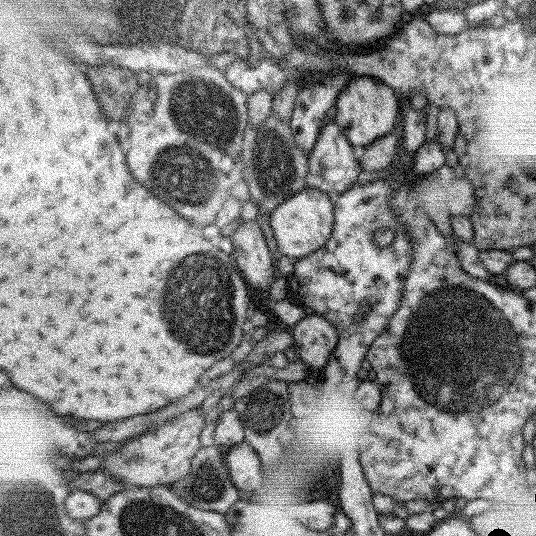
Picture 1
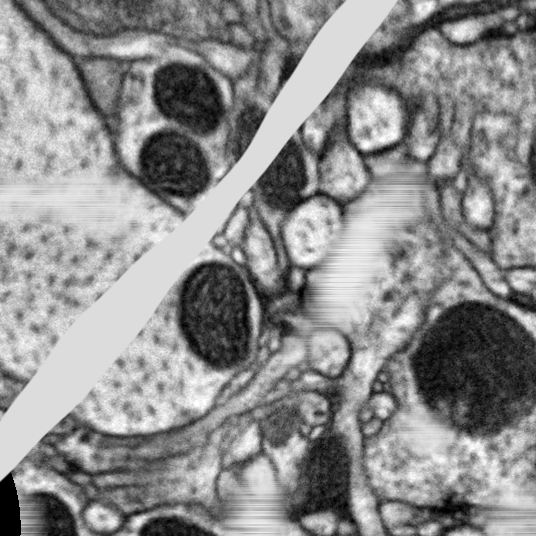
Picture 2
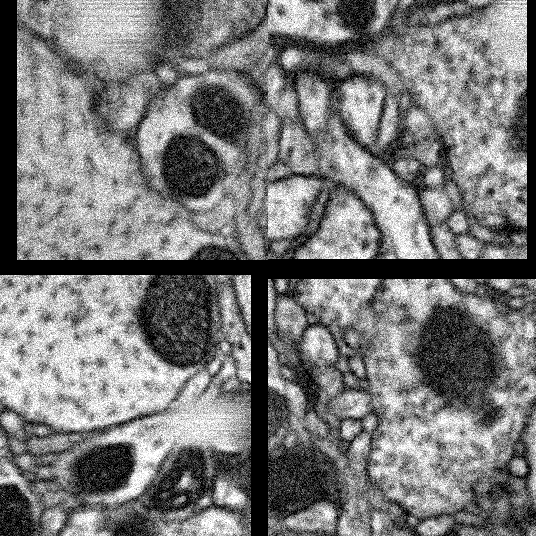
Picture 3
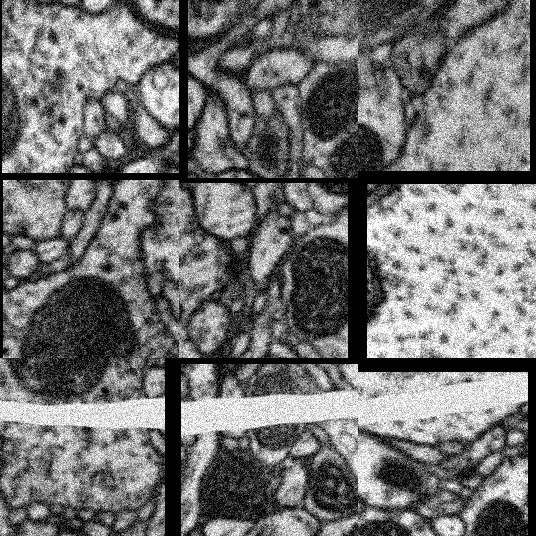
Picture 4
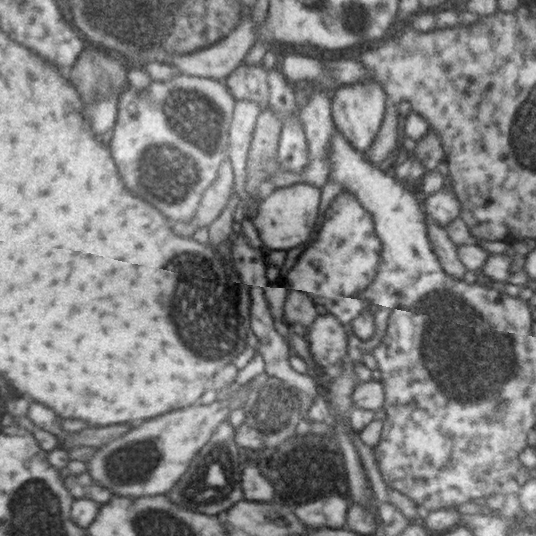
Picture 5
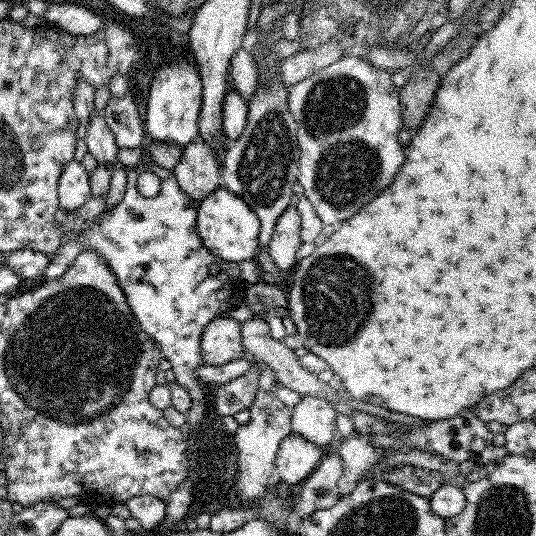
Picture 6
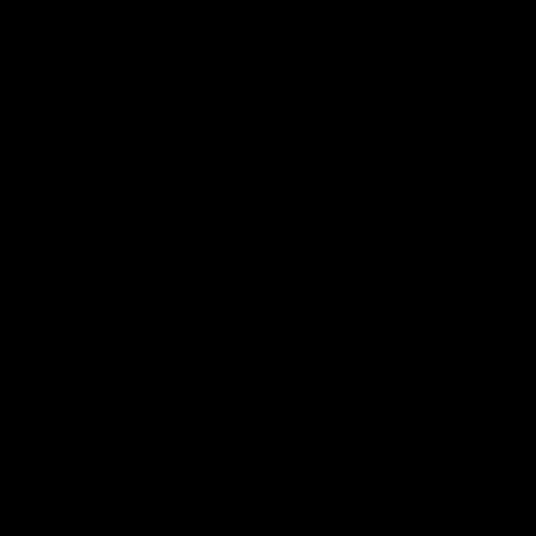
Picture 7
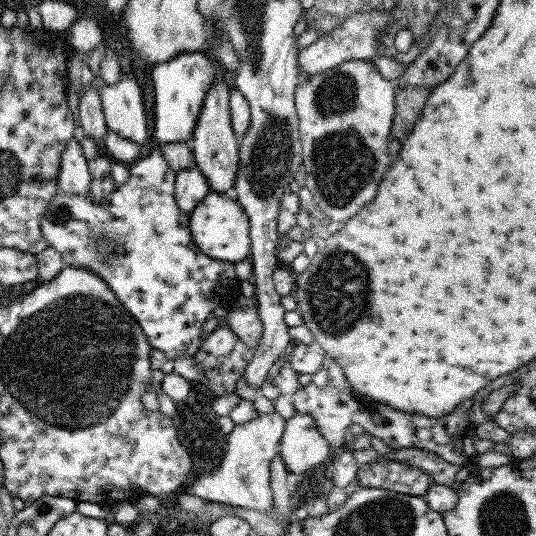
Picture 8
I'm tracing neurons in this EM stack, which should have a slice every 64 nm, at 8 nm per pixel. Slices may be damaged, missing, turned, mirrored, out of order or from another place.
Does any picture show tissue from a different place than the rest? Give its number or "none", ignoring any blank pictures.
none

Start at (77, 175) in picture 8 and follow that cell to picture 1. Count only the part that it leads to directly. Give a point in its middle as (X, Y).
(461, 199)

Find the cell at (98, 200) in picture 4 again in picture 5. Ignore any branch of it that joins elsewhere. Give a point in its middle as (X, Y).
(447, 253)

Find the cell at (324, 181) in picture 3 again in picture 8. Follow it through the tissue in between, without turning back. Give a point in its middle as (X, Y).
(218, 227)

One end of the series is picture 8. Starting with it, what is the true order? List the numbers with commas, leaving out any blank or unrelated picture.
8, 6, 2, 1, 4, 5, 3

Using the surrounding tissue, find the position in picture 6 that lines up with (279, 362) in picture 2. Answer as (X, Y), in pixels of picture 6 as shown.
(272, 349)

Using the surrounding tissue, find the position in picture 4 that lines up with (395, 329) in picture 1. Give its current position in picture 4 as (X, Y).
(143, 317)

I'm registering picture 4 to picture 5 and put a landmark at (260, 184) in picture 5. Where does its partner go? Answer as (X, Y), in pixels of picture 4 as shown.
(273, 168)

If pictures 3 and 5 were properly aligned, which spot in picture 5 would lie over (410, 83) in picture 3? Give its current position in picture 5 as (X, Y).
(410, 92)

